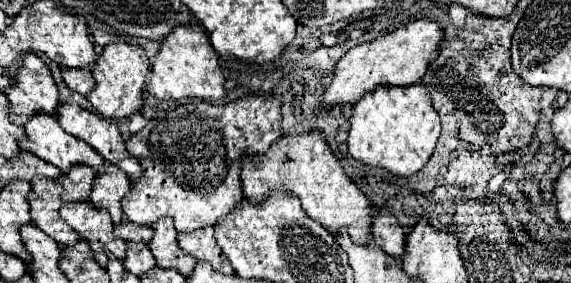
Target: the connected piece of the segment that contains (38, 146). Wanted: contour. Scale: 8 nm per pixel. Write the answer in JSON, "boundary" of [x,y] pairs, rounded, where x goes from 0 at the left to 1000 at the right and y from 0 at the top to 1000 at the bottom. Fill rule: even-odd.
{"boundary":[[[68,399],[61,413],[51,420],[51,435],[44,442],[44,470],[47,470],[47,491],[37,491],[37,527],[40,534],[51,534],[58,548],[65,548],[68,562],[103,590],[110,611],[117,611],[128,583],[152,583],[159,590],[170,618],[177,618],[184,604],[184,562],[159,519],[152,512],[149,498],[121,477],[117,463],[107,456],[103,428],[93,413],[93,406],[79,406],[79,399]]]}

